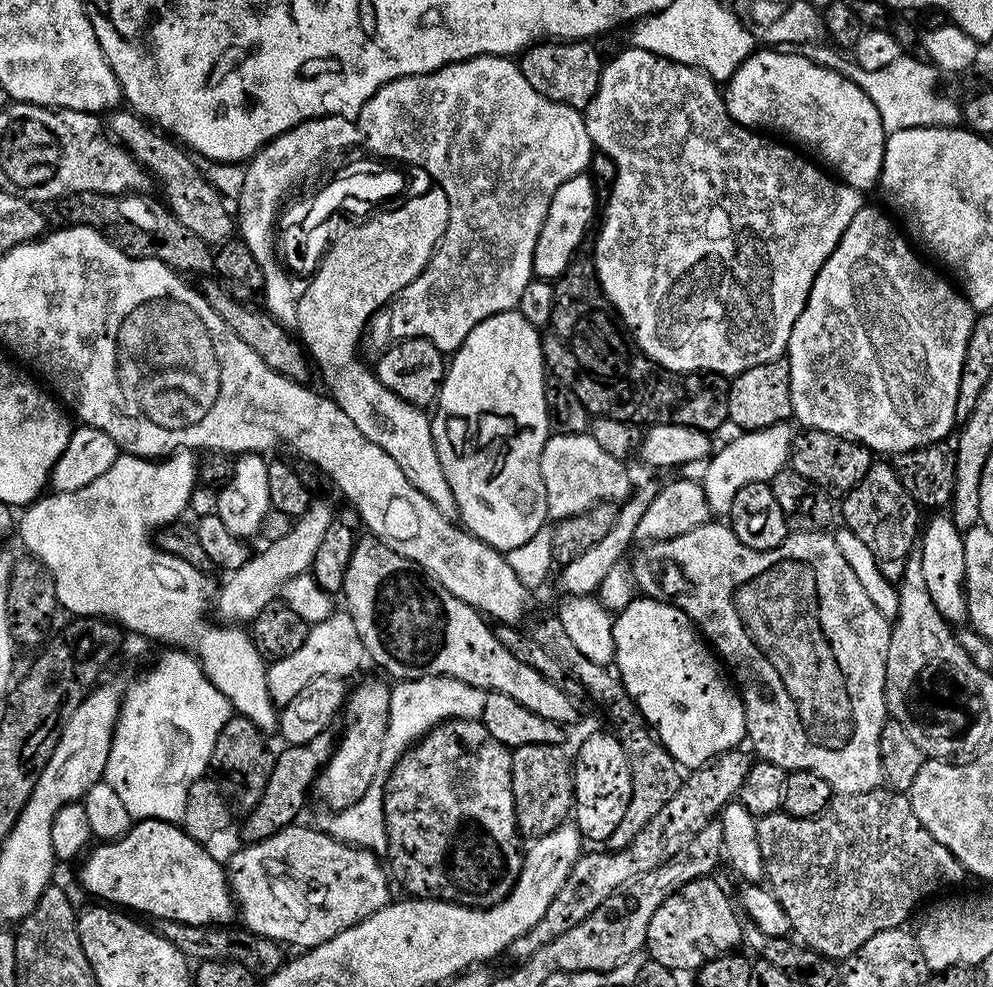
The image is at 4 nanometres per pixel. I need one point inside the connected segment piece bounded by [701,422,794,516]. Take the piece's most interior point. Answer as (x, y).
(753, 457)

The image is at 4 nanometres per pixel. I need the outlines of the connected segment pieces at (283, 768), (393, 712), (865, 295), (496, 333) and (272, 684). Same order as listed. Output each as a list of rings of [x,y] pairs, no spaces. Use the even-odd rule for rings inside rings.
[[[329,730],[310,738],[305,744],[289,744],[281,747],[281,752],[275,753],[276,761],[274,770],[270,774],[270,782],[258,798],[255,808],[247,813],[244,820],[245,845],[260,843],[271,835],[278,834],[280,830],[297,819],[299,812],[303,810],[304,803],[308,800],[309,794],[313,791],[316,777],[320,774],[335,751],[338,736],[335,731]]]
[[[423,676],[417,680],[401,680],[391,685],[388,735],[384,740],[389,761],[400,759],[404,751],[421,736],[446,720],[475,720],[486,706],[486,692],[453,676]]]
[[[871,206],[860,208],[858,214],[854,214],[850,226],[846,226],[830,258],[826,258],[822,270],[818,270],[802,314],[798,314],[794,330],[790,330],[786,359],[790,366],[790,402],[795,423],[800,423],[805,429],[826,431],[848,440],[855,440],[876,454],[897,454],[922,447],[924,444],[943,441],[948,436],[947,432],[951,433],[956,424],[956,403],[966,358],[966,342],[970,342],[970,330],[977,317],[977,313],[968,302],[968,297],[957,289],[956,292],[934,269],[927,268],[916,257],[915,250],[900,237],[899,230],[892,225],[892,220],[886,213],[879,212]]]
[[[520,311],[499,312],[482,322],[478,322],[478,326],[474,326],[474,330],[470,330],[470,334],[462,342],[462,346],[456,349],[444,373],[444,382],[440,386],[440,395],[436,398],[434,405],[436,416],[434,412],[431,417],[432,437],[438,450],[438,462],[442,462],[446,482],[450,482],[450,490],[454,490],[454,502],[460,511],[459,523],[482,542],[486,542],[492,548],[495,548],[497,552],[505,554],[510,554],[514,550],[514,546],[522,546],[522,542],[530,542],[530,538],[534,538],[534,534],[538,534],[538,530],[545,527],[546,521],[549,519],[546,486],[542,482],[542,470],[540,469],[542,450],[546,446],[550,435],[550,429],[548,429],[548,426],[550,428],[550,419],[544,376],[546,377],[546,365],[541,333],[533,324],[526,322],[526,318],[522,318]]]
[[[336,610],[322,622],[311,625],[308,629],[306,642],[281,660],[273,660],[267,665],[268,689],[272,695],[272,702],[277,706],[283,706],[306,686],[306,682],[314,682],[314,678],[323,676],[339,676],[348,678],[351,672],[360,668],[360,663],[365,663],[366,653],[362,646],[362,638],[358,638],[358,629],[348,617],[347,611]]]

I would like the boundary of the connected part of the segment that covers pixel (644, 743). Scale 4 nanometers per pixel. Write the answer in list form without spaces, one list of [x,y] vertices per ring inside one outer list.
[[[552,614],[545,620],[538,621],[534,638],[542,646],[542,650],[549,652],[562,665],[565,673],[570,674],[571,679],[573,676],[596,699],[597,706],[604,708],[609,722],[612,723],[611,731],[618,738],[618,742],[622,742],[632,779],[630,806],[626,806],[626,815],[623,816],[622,822],[618,822],[614,834],[610,834],[606,844],[612,850],[625,848],[642,830],[642,826],[646,826],[646,822],[650,822],[650,818],[654,818],[654,814],[658,814],[658,810],[662,810],[662,806],[666,806],[666,802],[670,802],[670,798],[674,798],[674,794],[682,783],[682,769],[660,743],[655,732],[652,731],[648,719],[630,698],[619,675],[609,665],[592,662],[590,658],[586,658],[586,654],[582,654],[582,650],[578,650],[578,646],[574,646],[574,642],[570,642],[566,630],[562,630],[559,615]]]

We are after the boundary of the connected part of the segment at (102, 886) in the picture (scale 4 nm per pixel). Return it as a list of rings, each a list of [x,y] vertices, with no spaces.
[[[136,820],[124,836],[96,846],[83,857],[80,880],[90,895],[104,899],[101,901],[133,913],[145,912],[156,920],[177,920],[183,924],[224,926],[234,916],[225,865],[219,864],[201,841],[186,835],[179,823]]]

